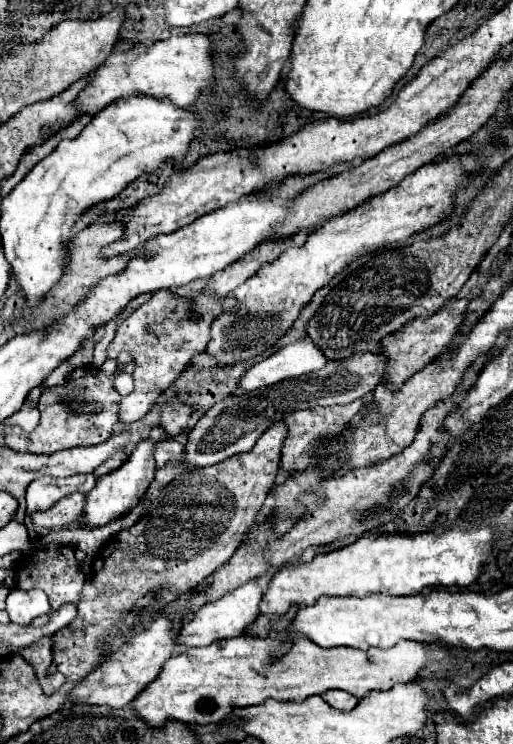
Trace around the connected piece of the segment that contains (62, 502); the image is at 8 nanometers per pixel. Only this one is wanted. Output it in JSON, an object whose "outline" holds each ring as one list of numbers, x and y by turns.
{"outline":[[80,492,64,496,54,506,50,506,48,510,32,512,32,522,38,526,44,526,44,528,72,526,82,516,82,504,84,504,84,494,80,494]]}

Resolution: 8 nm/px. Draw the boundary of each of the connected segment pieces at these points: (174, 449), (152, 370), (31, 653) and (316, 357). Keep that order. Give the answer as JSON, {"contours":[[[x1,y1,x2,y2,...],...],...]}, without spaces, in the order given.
{"contours":[[[160,440,154,446,154,462,156,466,164,466,164,462,172,458,180,458,184,454,184,446,178,440]],[[160,290,142,304,124,324,116,330,116,336,108,348,108,358,116,358,120,352,128,352,134,362,134,390,122,398,118,420,132,424,152,410,152,402,172,386,172,382,190,364,192,356,206,350,210,342,210,324,214,318,236,306,234,298,216,298,208,292,196,298,178,298,170,290]],[[42,638,42,640,34,642,30,648,20,650,18,654,20,654,26,662,30,662,30,664,34,666,34,670,36,670,36,674,38,674,38,678,40,678,40,684,42,684,42,688,44,688,44,692,46,692,46,694,52,694,54,688,52,688,50,682,44,678,50,662,52,662,52,640,44,640,44,638]],[[304,338,300,342,294,342,270,358,254,364,246,374,240,378,238,386,244,392,254,392,272,384,278,384,288,378,298,378,302,374,320,370,326,366,326,356,310,342,310,338]]]}

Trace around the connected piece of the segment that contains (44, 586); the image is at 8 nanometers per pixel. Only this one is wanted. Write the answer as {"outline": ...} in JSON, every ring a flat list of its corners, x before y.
{"outline":[[60,546,60,548,42,548,34,550,26,556,26,564,18,572,18,588,40,588,48,594,52,610,58,610,62,604,72,602,76,604,82,596,82,586,86,582,86,576,78,570,78,562,74,558,74,548]]}

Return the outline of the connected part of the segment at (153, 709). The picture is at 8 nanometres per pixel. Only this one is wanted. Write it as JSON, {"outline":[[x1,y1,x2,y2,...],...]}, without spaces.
{"outline":[[228,638,206,648,192,648,164,662,158,678,134,698,134,712,150,726,162,726,166,718,184,724,222,722,234,706,254,706,268,698,278,702,302,702,308,696,324,694,326,690,344,690,356,698,372,690,390,690,394,684,412,682,420,668,434,660,450,660,442,648,402,640,388,650,356,650,356,648,320,648,308,638,294,638,290,654,270,658,270,650,278,646,278,638]]}

